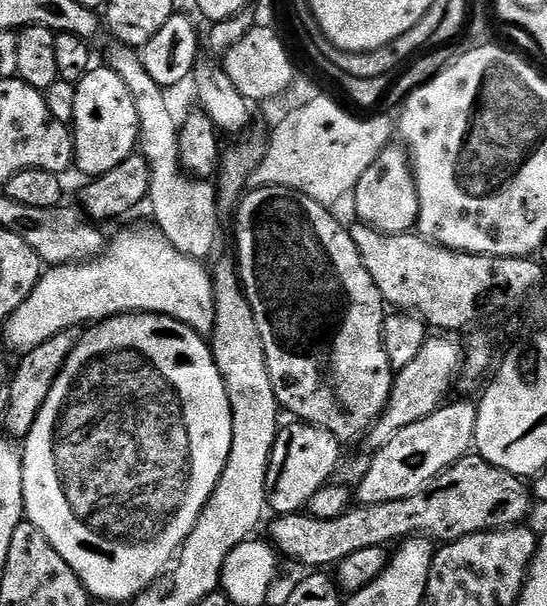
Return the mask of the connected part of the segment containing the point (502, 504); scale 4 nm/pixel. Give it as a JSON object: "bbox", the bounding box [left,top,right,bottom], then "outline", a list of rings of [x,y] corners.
{"bbox":[267,452,531,570],"outline":[[[470,452],[455,464],[451,464],[450,466],[448,466],[447,469],[443,471],[439,476],[435,476],[430,482],[428,482],[427,484],[423,484],[423,488],[419,488],[419,492],[415,492],[414,494],[412,494],[411,496],[407,496],[403,500],[387,500],[387,504],[371,504],[370,506],[363,506],[357,504],[354,505],[352,508],[346,510],[344,514],[335,516],[331,520],[319,520],[317,517],[309,516],[305,512],[280,515],[273,520],[275,522],[270,526],[269,535],[267,536],[270,540],[270,543],[274,546],[274,549],[277,550],[277,552],[282,557],[287,556],[293,560],[297,560],[299,563],[305,566],[309,566],[305,568],[310,568],[313,570],[318,568],[335,568],[338,563],[345,560],[347,556],[351,556],[355,552],[363,552],[363,548],[375,548],[376,546],[388,547],[390,545],[389,542],[393,542],[392,544],[397,544],[406,538],[428,538],[434,543],[444,544],[446,542],[454,542],[455,540],[459,540],[463,536],[471,536],[475,532],[487,532],[488,530],[508,530],[510,528],[516,528],[522,525],[522,523],[524,523],[526,519],[528,519],[530,509],[531,490],[530,487],[526,485],[524,481],[522,481],[522,479],[516,478],[513,474],[508,474],[508,472],[505,470],[495,468],[485,458],[481,457],[480,454],[476,452]]]}

